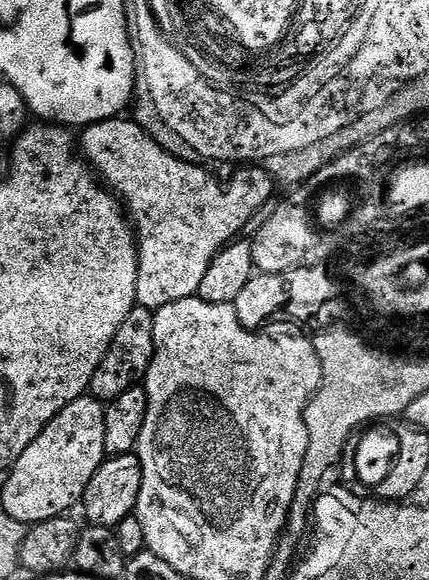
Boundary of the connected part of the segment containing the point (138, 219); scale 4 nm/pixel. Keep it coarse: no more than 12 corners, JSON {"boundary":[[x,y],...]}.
{"boundary":[[127,116],[77,146],[129,215],[135,301],[196,297],[270,200],[266,169],[222,186]]}

